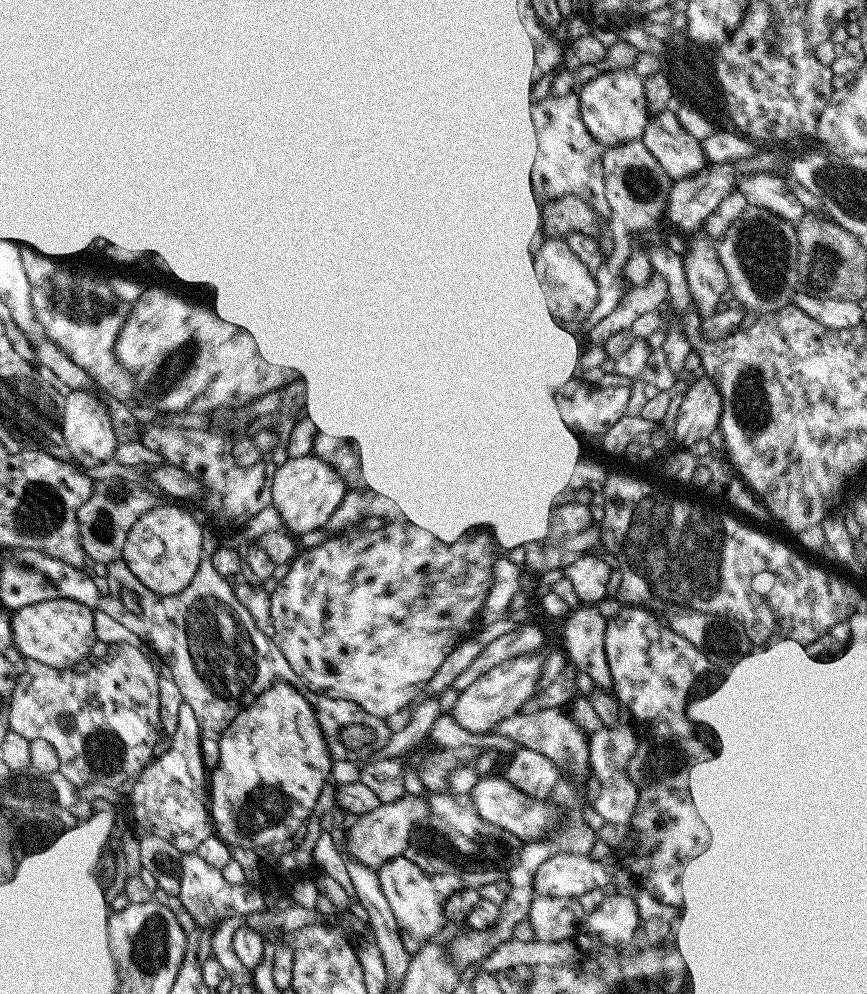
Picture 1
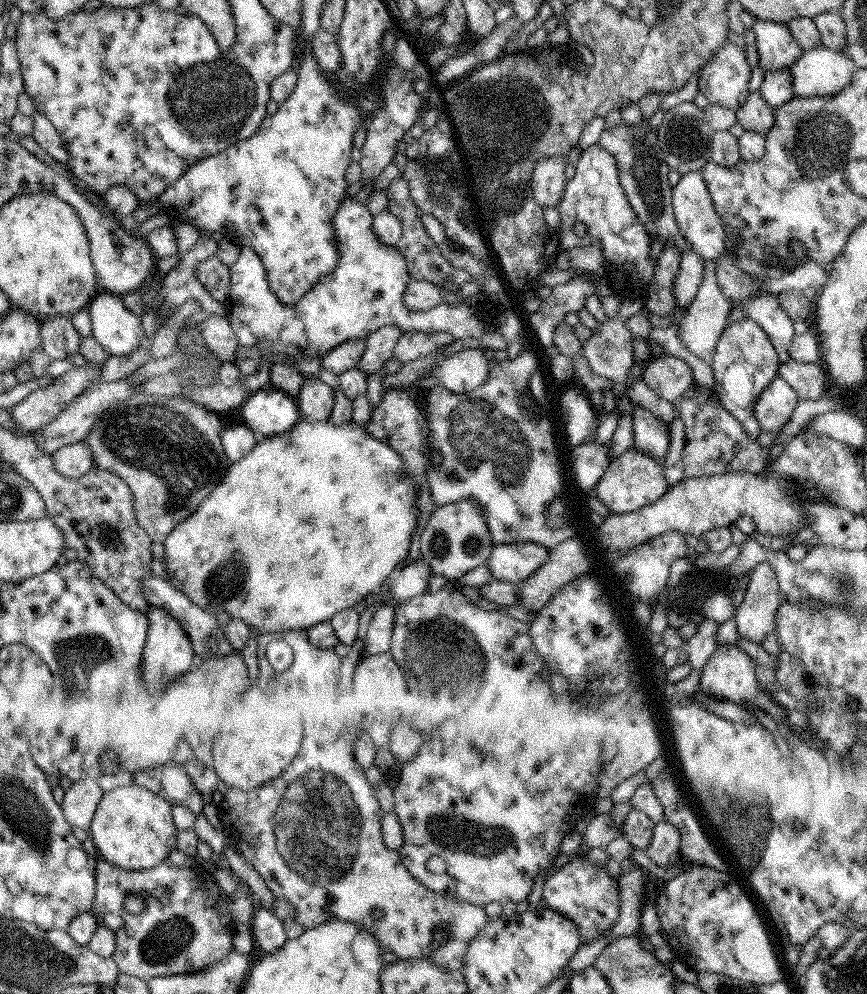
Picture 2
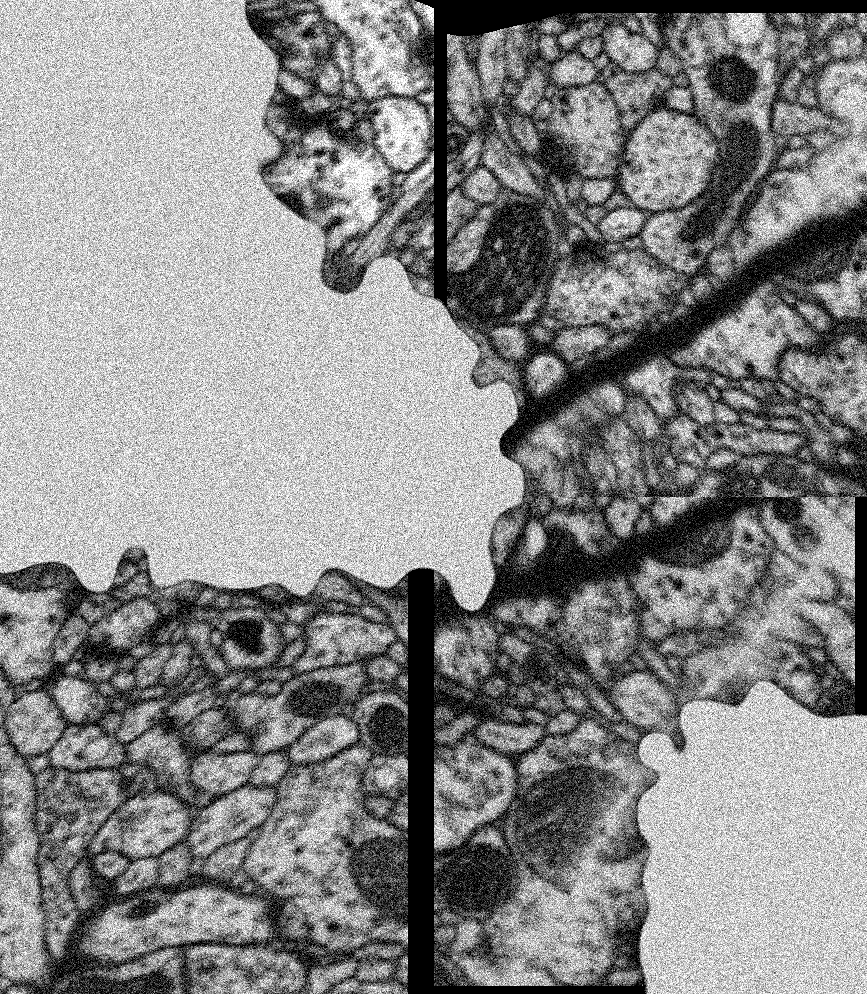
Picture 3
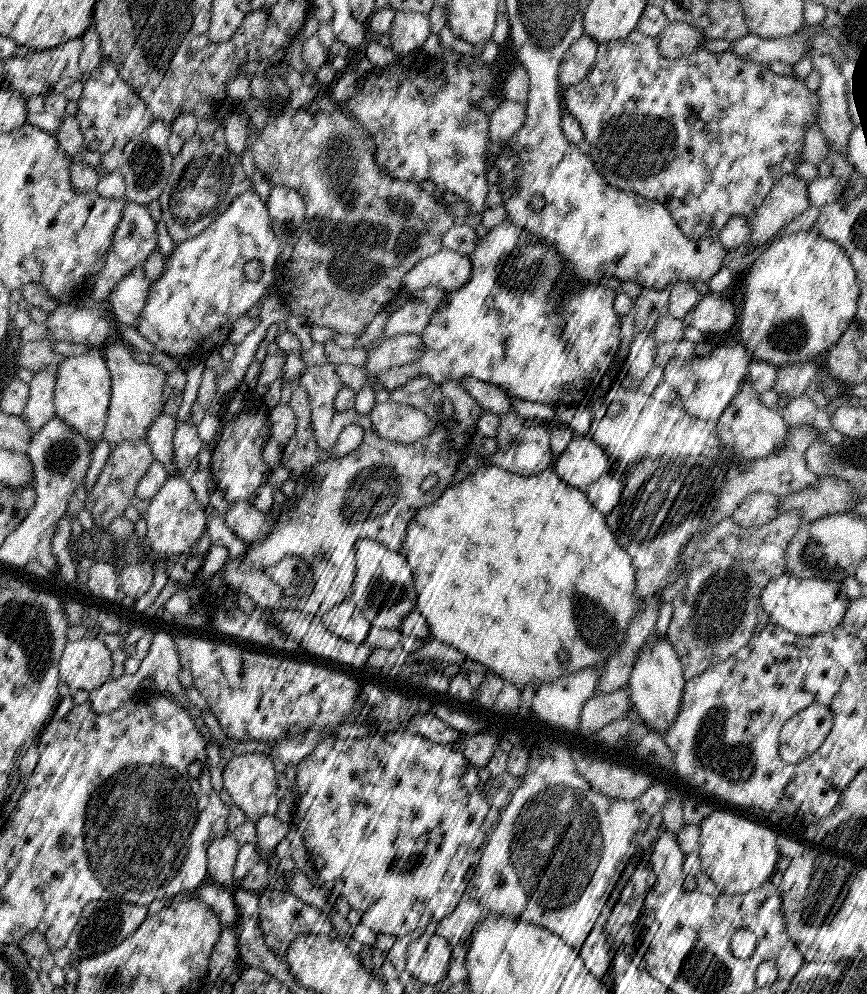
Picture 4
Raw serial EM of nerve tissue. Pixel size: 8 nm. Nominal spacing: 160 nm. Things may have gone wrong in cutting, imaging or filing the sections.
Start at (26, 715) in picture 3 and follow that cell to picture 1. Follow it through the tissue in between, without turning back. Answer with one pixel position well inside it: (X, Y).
(561, 284)

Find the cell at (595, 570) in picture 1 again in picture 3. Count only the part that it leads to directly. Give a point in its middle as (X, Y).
(508, 739)

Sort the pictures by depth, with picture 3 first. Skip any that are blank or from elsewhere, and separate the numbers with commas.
3, 2, 4, 1

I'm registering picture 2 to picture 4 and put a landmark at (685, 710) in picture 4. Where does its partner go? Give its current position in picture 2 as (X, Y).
(141, 644)

